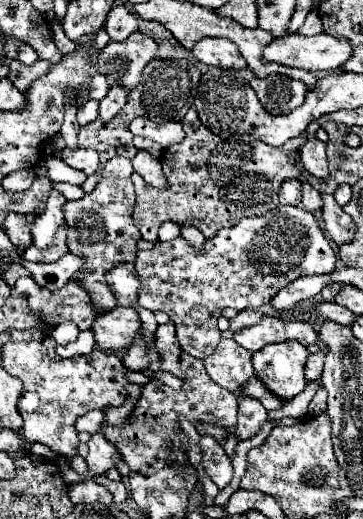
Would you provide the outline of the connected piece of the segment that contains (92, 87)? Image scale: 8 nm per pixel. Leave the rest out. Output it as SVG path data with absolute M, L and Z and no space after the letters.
M95 74L91 80L89 80L89 98L95 98L95 100L103 100L109 92L109 84L105 80L105 76L101 74Z

